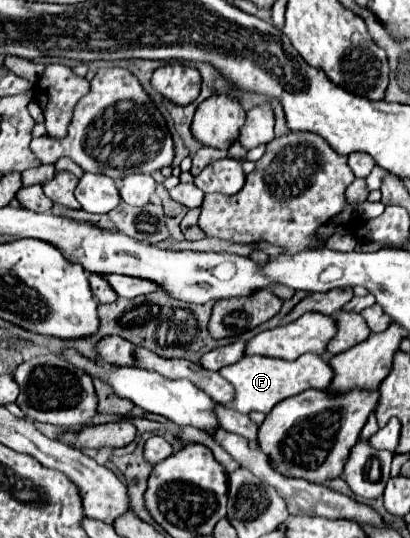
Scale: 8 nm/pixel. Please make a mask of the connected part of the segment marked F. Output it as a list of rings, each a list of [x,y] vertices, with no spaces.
[[[306,353],[298,357],[296,361],[284,361],[284,359],[272,359],[272,357],[262,357],[262,355],[252,355],[244,357],[234,365],[228,365],[220,369],[220,375],[232,383],[236,389],[236,399],[232,407],[240,413],[250,413],[250,411],[262,411],[270,413],[272,407],[292,395],[298,395],[306,389],[326,389],[332,381],[332,367],[330,363],[316,353]]]

